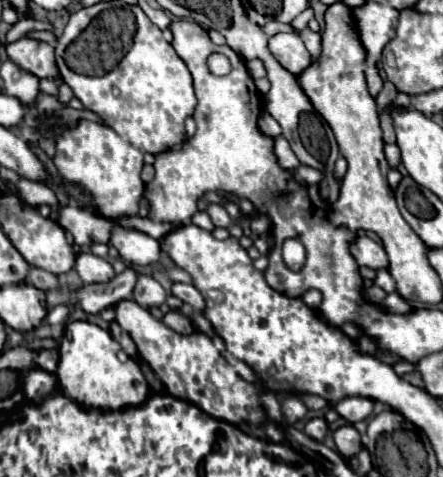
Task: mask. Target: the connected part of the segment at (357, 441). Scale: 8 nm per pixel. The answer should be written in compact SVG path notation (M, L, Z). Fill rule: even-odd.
M343 425L343 427L339 427L339 429L335 429L333 431L333 439L335 439L335 445L337 445L337 449L339 449L339 453L345 457L345 459L349 459L351 455L355 455L355 453L359 453L359 449L361 449L361 435L357 433L357 429L353 427L353 425Z

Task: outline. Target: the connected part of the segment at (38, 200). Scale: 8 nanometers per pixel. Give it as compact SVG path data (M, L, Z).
M21 179L17 183L17 191L21 195L21 199L29 205L29 207L39 207L39 205L49 205L49 207L57 207L59 201L53 193L53 189L49 189L43 183L37 181L29 181L29 179Z

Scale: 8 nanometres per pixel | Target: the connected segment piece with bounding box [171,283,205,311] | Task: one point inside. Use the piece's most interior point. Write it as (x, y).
(187, 293)

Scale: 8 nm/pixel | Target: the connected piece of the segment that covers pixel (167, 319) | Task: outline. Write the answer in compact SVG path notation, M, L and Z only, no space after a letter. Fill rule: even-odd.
M169 311L169 313L163 317L163 323L165 323L167 327L171 327L175 333L181 333L181 335L189 335L189 333L195 331L193 323L191 323L187 317L183 317L179 311Z

